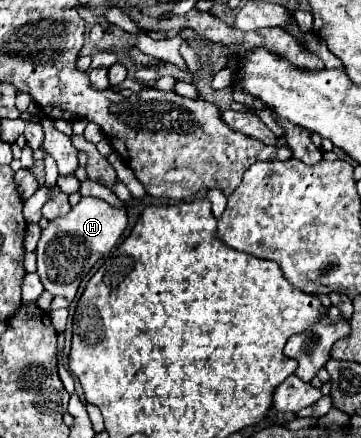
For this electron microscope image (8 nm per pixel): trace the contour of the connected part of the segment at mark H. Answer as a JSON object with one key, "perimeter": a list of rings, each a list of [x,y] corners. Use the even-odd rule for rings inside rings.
{"perimeter":[[[82,196],[76,206],[70,208],[66,216],[58,216],[48,222],[38,240],[36,256],[38,256],[38,276],[44,288],[54,296],[64,296],[68,302],[74,300],[82,278],[90,272],[90,268],[110,252],[122,232],[128,226],[128,216],[124,208],[114,208],[100,198]]]}

